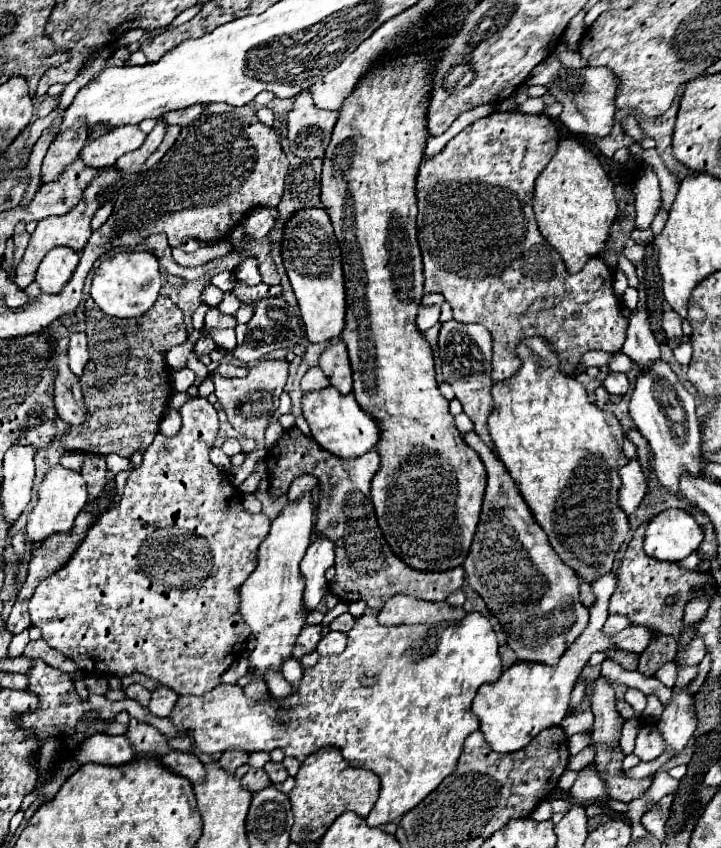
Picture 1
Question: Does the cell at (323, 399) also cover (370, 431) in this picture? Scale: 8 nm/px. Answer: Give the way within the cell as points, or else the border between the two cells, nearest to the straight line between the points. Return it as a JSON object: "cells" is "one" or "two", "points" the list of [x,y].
{"cells":"one","points":[[333,414],[351,418]]}

